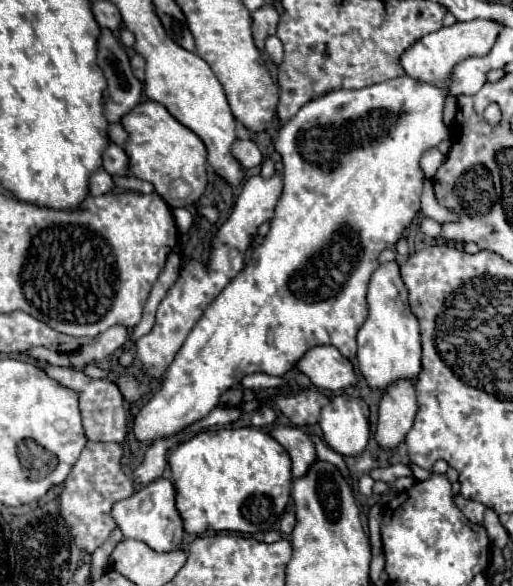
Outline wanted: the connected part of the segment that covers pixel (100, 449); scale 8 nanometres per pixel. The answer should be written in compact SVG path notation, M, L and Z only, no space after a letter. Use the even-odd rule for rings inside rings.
M88 442L84 446L76 466L64 480L62 492L56 498L60 518L64 520L76 546L88 554L92 554L98 546L102 546L108 540L108 536L112 534L112 530L116 528L116 522L110 514L112 504L118 500L130 498L134 494L132 480L122 472L120 458L122 458L122 452L118 446Z

